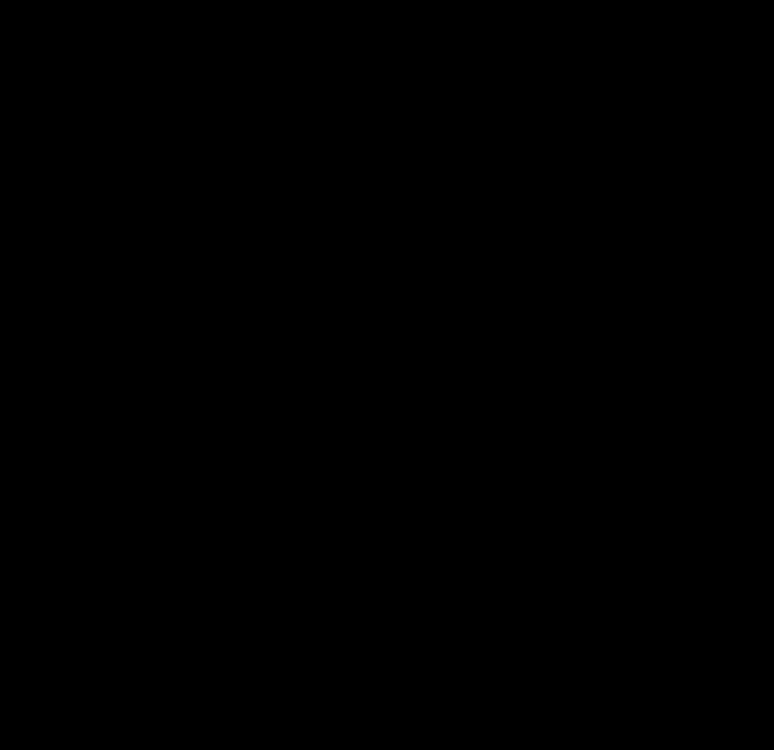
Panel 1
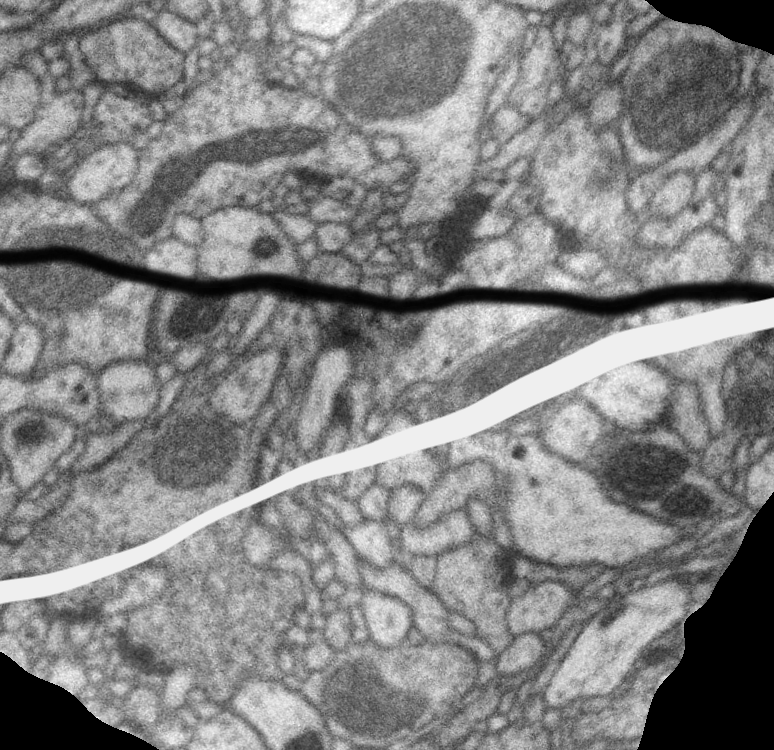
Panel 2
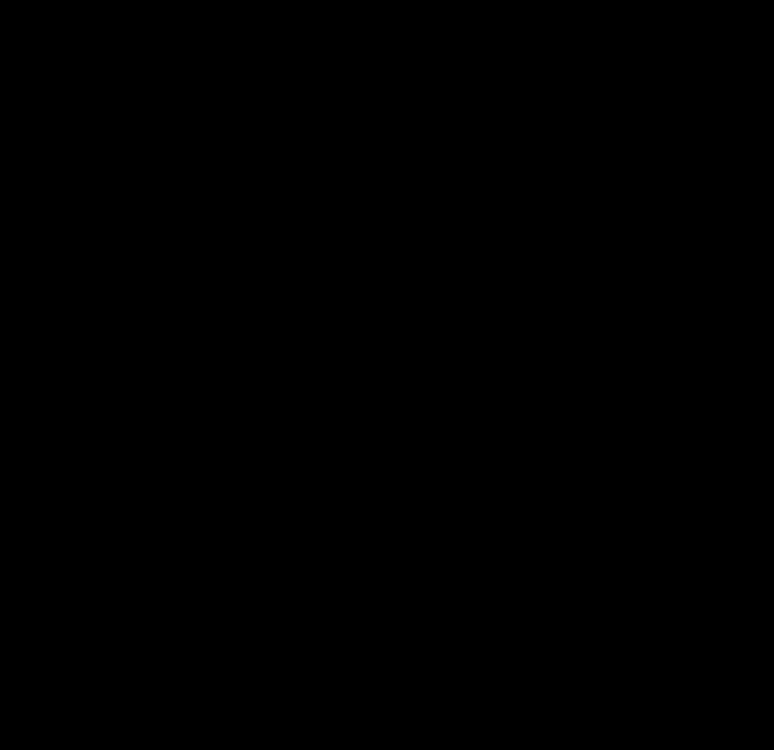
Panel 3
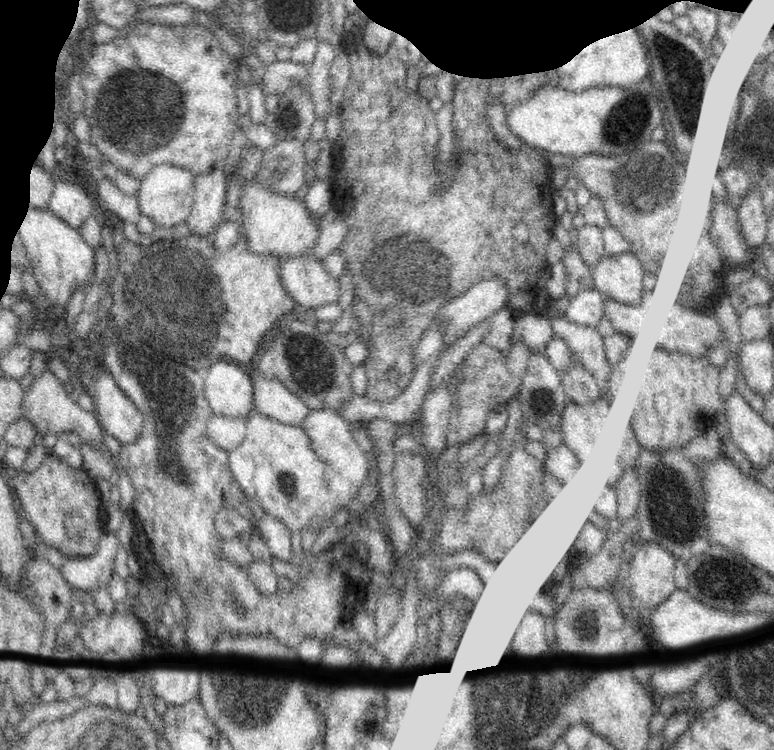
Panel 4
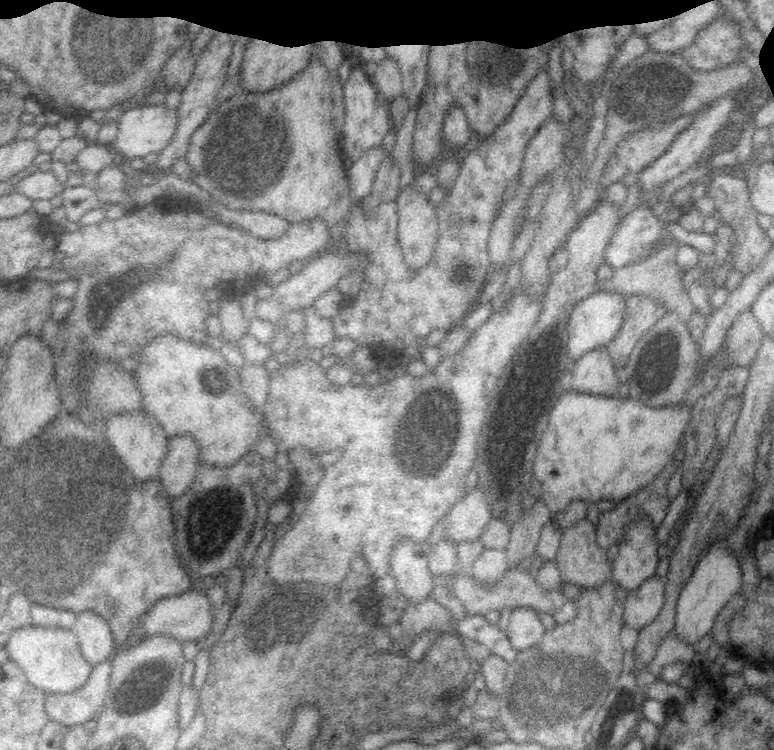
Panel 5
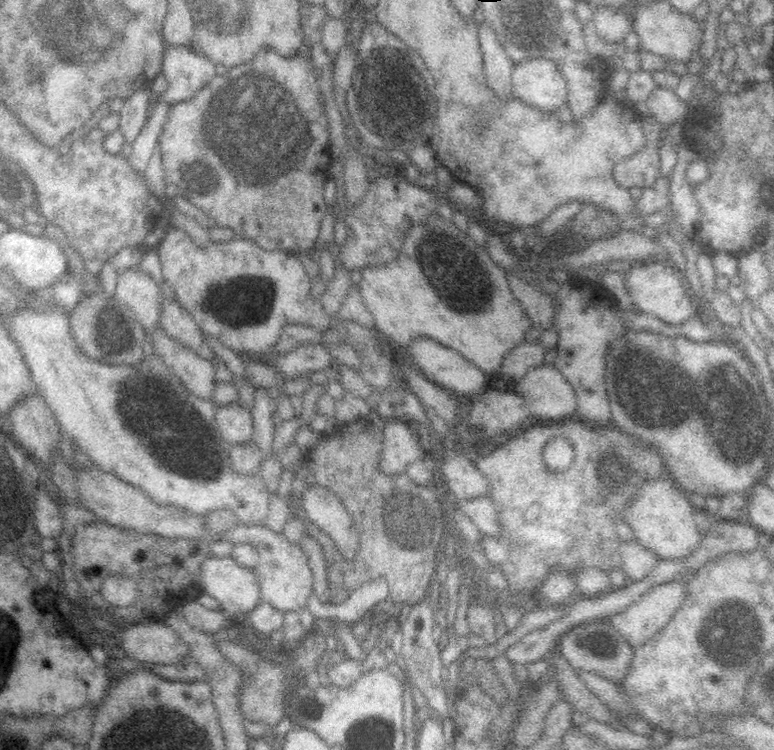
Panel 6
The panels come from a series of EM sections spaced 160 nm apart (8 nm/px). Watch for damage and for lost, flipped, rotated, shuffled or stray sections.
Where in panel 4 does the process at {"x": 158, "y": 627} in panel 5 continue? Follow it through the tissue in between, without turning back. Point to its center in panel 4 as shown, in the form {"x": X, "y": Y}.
{"x": 301, "y": 276}

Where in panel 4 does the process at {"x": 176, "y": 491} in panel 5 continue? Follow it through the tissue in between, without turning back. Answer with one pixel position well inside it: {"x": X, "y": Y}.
{"x": 273, "y": 399}

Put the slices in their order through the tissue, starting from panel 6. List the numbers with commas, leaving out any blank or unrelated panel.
6, 4, 2, 5

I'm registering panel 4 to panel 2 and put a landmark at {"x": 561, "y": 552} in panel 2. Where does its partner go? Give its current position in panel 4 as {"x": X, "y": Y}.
{"x": 726, "y": 481}

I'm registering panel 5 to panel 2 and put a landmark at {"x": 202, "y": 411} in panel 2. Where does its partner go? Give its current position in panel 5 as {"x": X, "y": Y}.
{"x": 280, "y": 583}

